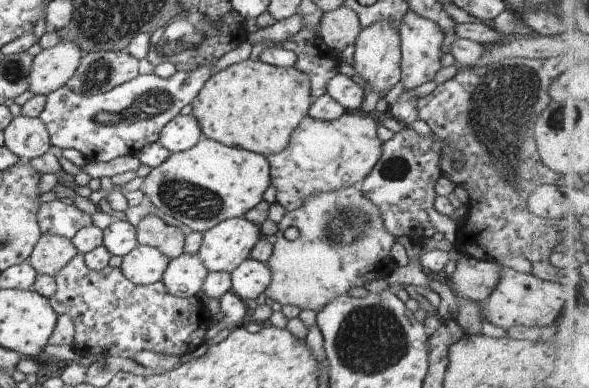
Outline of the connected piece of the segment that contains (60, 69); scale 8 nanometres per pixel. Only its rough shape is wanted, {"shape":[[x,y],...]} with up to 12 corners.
{"shape":[[59,42],[33,58],[29,91],[47,95],[73,77],[82,49]]}

